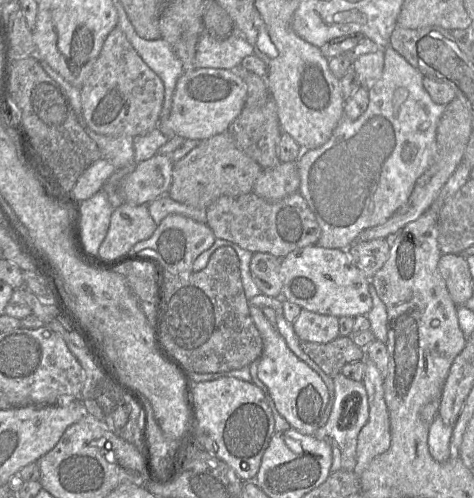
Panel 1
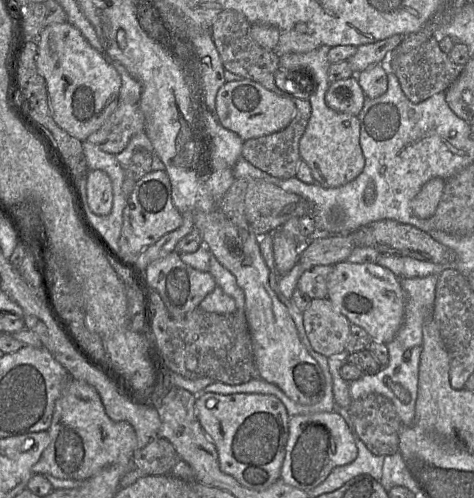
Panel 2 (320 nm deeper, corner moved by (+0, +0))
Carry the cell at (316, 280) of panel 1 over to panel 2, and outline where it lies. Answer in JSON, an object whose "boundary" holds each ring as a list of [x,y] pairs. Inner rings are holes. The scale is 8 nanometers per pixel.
{"boundary":[[[339,262],[332,267],[327,278],[329,299],[351,324],[365,329],[370,338],[388,344],[400,329],[405,312],[406,295],[400,278],[390,269],[377,263]]]}

